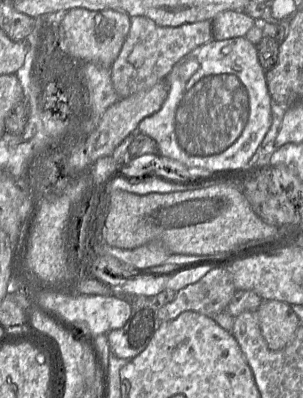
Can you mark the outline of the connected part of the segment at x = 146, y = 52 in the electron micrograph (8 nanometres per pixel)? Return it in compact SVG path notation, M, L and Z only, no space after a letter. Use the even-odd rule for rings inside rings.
M143 16L131 17L130 30L121 51L111 65L111 80L119 99L127 98L164 81L184 56L213 40L211 21L162 27Z

